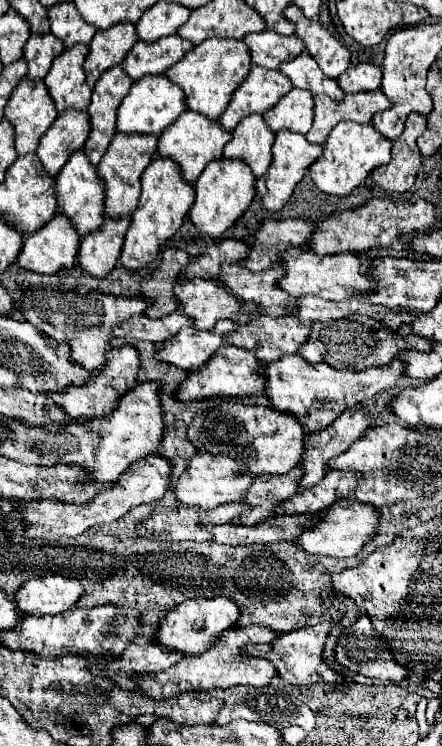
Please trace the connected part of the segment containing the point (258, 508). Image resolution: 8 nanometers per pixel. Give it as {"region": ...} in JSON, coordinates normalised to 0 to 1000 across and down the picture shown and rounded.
{"region":[[[681,622],[636,638],[609,638],[609,635],[581,638],[572,643],[559,665],[550,668],[559,676],[568,676],[568,684],[554,686],[541,694],[541,700],[545,702],[586,702],[590,697],[618,694],[627,676],[640,676],[658,665],[676,662],[681,638],[686,638]]]}

